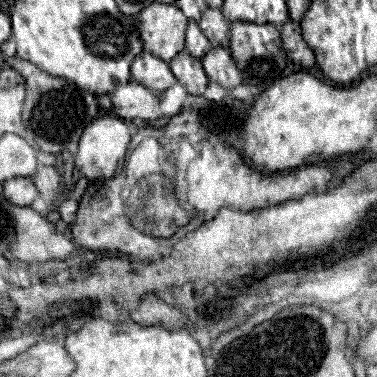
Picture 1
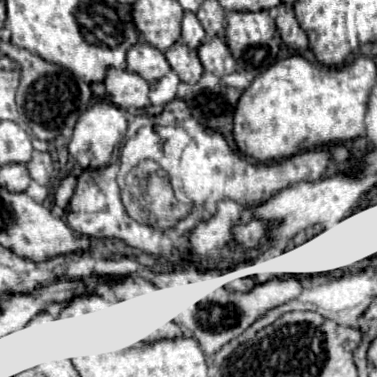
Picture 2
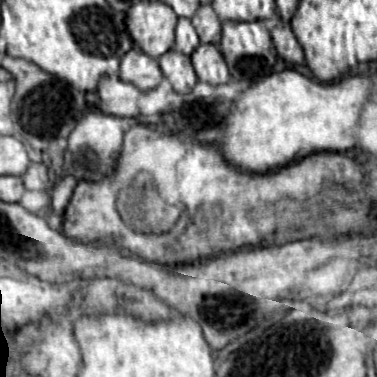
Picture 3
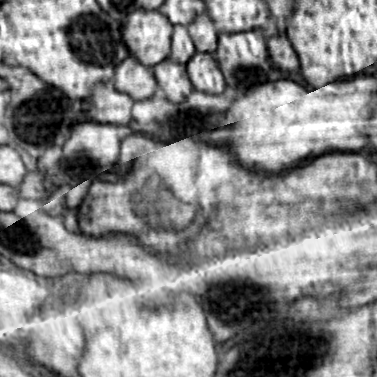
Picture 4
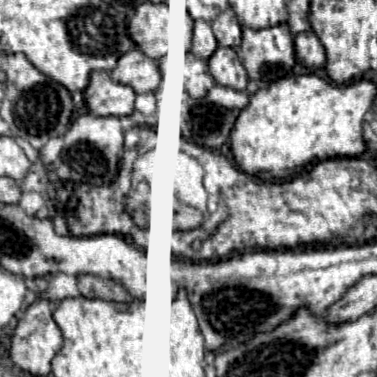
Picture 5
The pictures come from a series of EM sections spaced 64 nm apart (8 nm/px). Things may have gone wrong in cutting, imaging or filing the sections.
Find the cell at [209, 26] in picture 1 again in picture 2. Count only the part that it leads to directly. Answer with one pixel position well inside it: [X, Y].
[212, 16]

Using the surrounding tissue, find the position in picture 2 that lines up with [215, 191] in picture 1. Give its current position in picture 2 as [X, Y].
[212, 183]

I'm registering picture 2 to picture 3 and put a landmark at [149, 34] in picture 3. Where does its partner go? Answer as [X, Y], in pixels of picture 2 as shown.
[155, 27]

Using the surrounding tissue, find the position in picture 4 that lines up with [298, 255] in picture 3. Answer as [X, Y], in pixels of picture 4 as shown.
[321, 248]

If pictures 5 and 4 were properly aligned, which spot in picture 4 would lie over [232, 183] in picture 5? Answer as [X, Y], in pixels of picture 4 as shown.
[226, 178]

